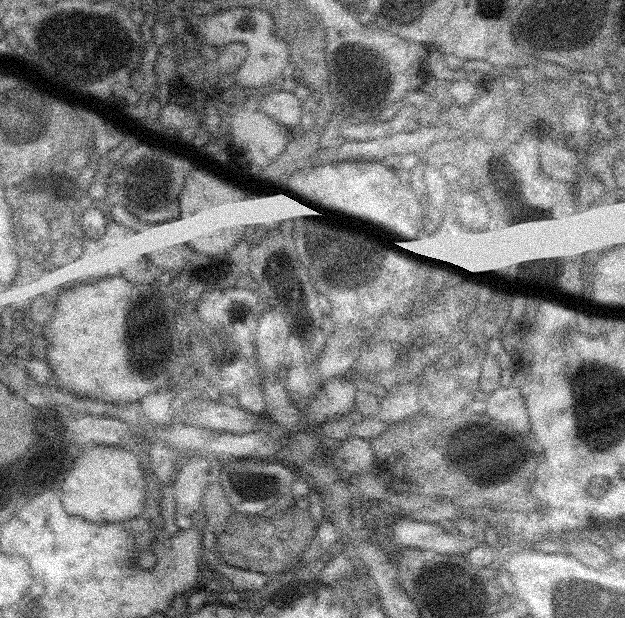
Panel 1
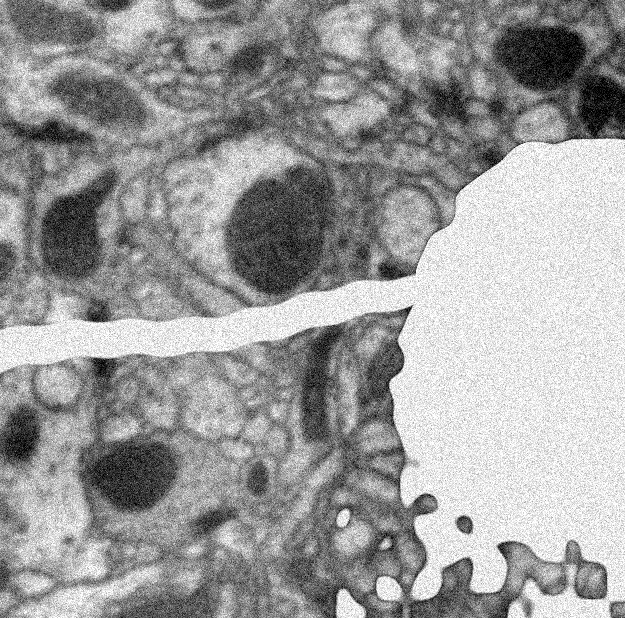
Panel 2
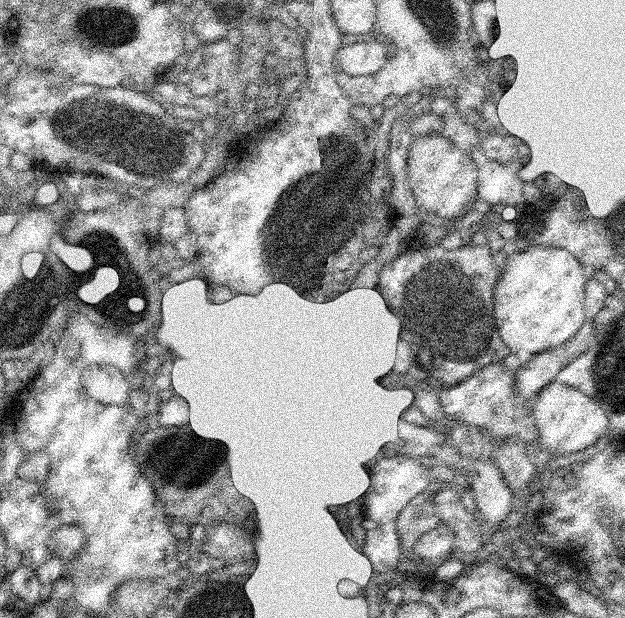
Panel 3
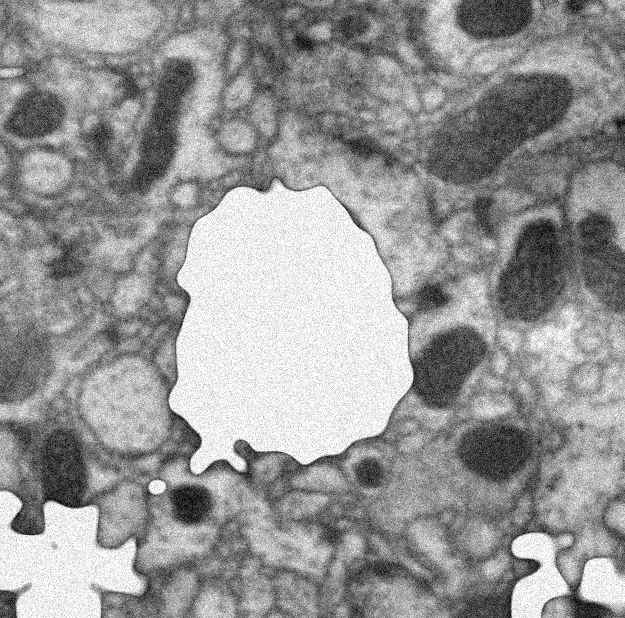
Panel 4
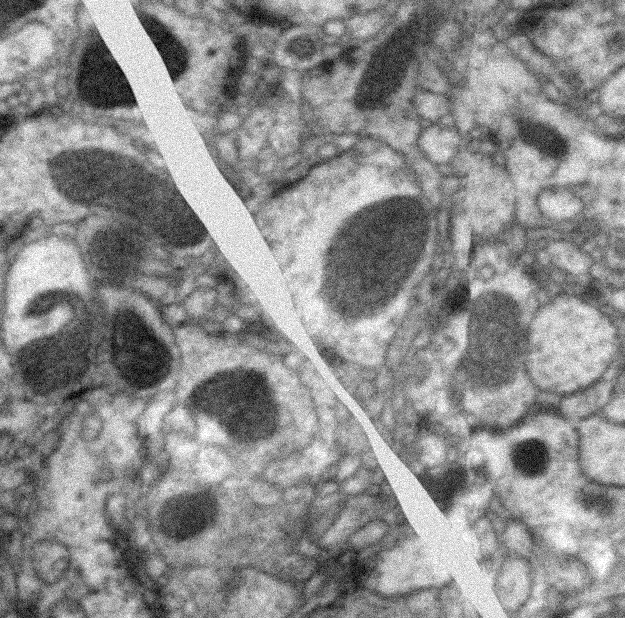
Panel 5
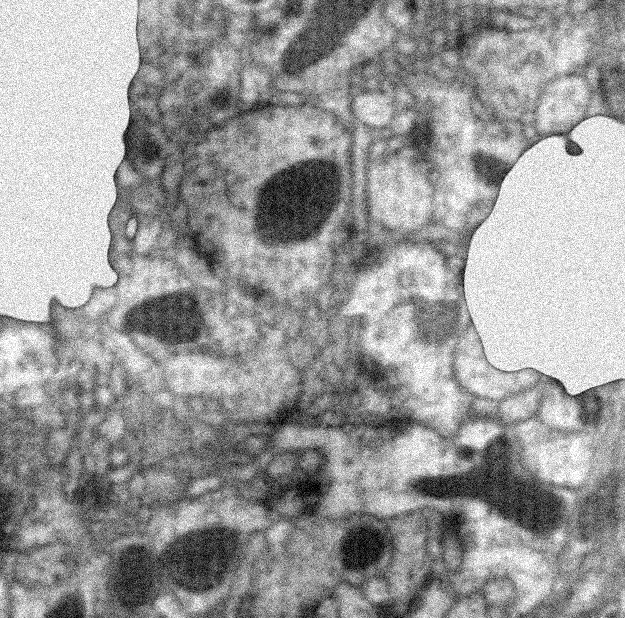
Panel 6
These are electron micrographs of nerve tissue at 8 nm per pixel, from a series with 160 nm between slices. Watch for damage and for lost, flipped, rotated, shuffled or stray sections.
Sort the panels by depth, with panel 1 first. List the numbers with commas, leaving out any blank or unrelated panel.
1, 2, 3, 4, 5, 6

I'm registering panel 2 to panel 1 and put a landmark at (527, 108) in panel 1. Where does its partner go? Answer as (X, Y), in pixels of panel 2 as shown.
(77, 104)

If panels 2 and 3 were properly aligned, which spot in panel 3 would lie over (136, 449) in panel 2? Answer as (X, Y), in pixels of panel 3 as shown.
(185, 436)

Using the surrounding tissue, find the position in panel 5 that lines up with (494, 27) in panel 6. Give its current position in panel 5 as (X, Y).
(559, 9)

